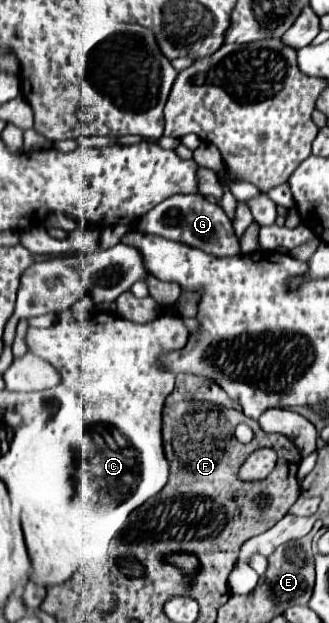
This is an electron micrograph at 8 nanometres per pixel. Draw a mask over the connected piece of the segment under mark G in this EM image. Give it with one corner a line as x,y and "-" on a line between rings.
184,194
184,196
170,196
152,212
142,216
142,222
138,222
138,230
148,234
158,234
168,240
176,240
194,248
200,248
214,256
234,256
236,254
236,234
232,220
226,216
222,206
208,202
202,194

